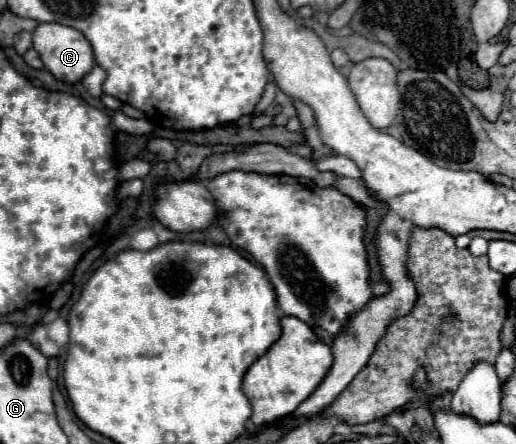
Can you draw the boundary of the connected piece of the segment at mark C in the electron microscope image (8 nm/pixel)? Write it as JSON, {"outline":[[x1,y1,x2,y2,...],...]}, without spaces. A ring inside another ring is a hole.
{"outline":[[38,24,38,28,34,30,34,50,40,54,46,70,60,82,64,84,74,84,78,80,82,80,92,68,94,68,94,54,92,54,92,46,90,42,84,38,82,32,64,26,64,24]]}

